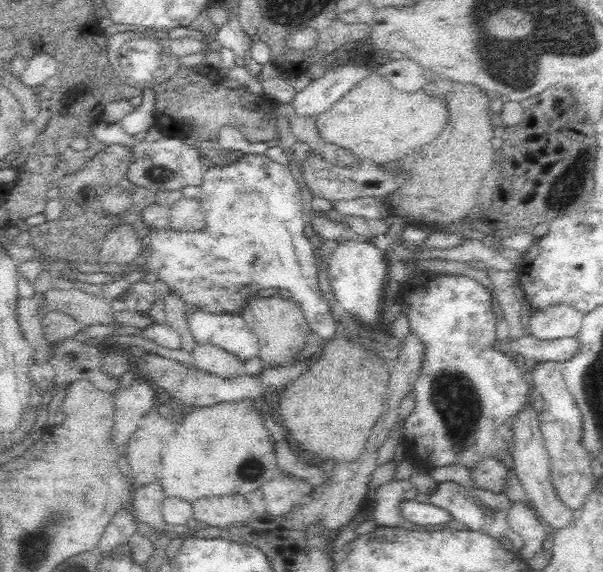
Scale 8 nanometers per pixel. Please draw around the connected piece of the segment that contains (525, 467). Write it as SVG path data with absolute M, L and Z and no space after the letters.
M530 400L525 410L521 411L521 414L518 416L513 432L515 433L515 446L513 447L514 471L523 489L526 491L527 498L532 502L533 508L537 510L537 514L548 523L548 528L554 530L565 528L572 521L573 510L569 509L560 500L554 488L554 483L550 479L552 462L543 444L539 416L532 408L532 402Z

